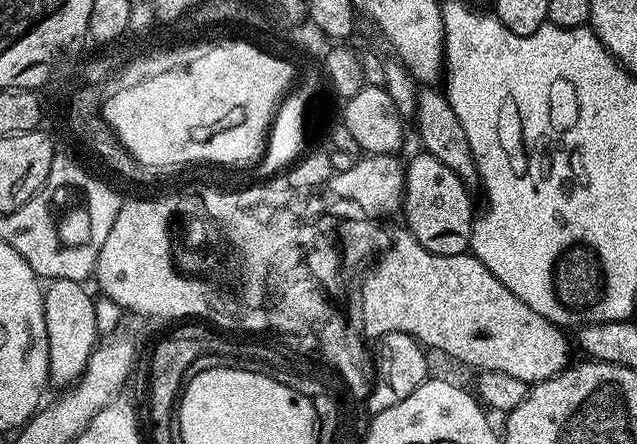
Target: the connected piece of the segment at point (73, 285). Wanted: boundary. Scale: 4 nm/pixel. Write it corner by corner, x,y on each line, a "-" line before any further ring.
54,280
43,289
44,317
48,331
48,363
53,385
68,386
84,373
92,349
97,347
93,297
88,297
85,285
78,280

